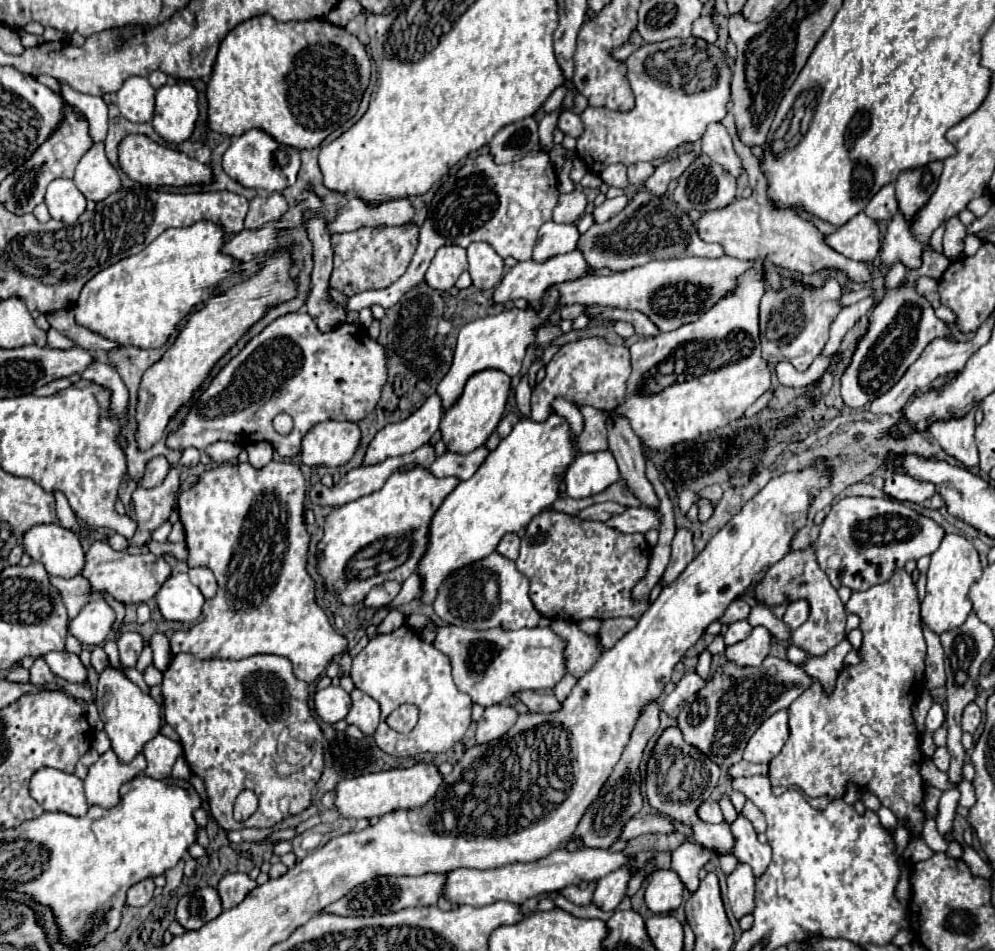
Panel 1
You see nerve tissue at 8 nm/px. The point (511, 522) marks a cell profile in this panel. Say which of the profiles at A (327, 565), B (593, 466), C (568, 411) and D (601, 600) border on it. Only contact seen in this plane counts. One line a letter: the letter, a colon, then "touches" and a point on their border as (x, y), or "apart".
A: touches (432, 521)
B: touches (569, 466)
C: touches (567, 422)
D: touches (533, 517)

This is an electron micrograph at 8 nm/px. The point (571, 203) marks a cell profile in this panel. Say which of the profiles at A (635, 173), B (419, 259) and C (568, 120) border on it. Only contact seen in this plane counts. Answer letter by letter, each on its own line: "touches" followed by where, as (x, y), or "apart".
A: apart
B: touches (555, 206)
C: apart

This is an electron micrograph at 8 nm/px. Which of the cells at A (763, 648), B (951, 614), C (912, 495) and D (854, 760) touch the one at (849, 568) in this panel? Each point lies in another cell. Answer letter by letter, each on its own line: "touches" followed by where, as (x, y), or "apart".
A: apart
B: touches (939, 544)
C: touches (894, 499)
D: touches (879, 582)

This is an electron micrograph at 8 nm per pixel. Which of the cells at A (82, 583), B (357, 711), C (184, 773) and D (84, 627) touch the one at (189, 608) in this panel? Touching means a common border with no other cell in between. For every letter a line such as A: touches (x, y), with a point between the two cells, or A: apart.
A: apart
B: apart
C: apart
D: apart

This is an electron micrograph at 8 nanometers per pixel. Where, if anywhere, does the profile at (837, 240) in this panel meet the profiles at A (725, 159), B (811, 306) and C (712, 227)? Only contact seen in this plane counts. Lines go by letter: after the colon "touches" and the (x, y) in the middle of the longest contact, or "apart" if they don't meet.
A: apart
B: apart
C: touches (842, 253)

